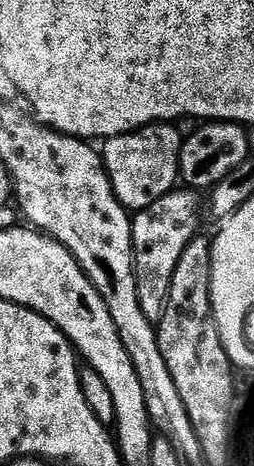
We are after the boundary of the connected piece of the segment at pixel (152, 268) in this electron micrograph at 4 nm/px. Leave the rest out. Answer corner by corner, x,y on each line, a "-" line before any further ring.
175,188
169,194
165,194
164,197
160,198
155,202
155,204
151,204
145,210
138,210
136,213
132,215
133,220
133,261
137,264
137,291
139,292
139,304
143,308
143,312
147,316
147,320
154,324
160,323
161,318
165,315
165,305
169,303
169,293
171,292
171,280
175,276
175,268
179,264
179,256
183,256
183,252
187,248
187,244
191,244
193,239
198,237
199,230
197,230
197,225
201,222
201,206
203,210
203,202
199,199
198,191
190,190
188,188

